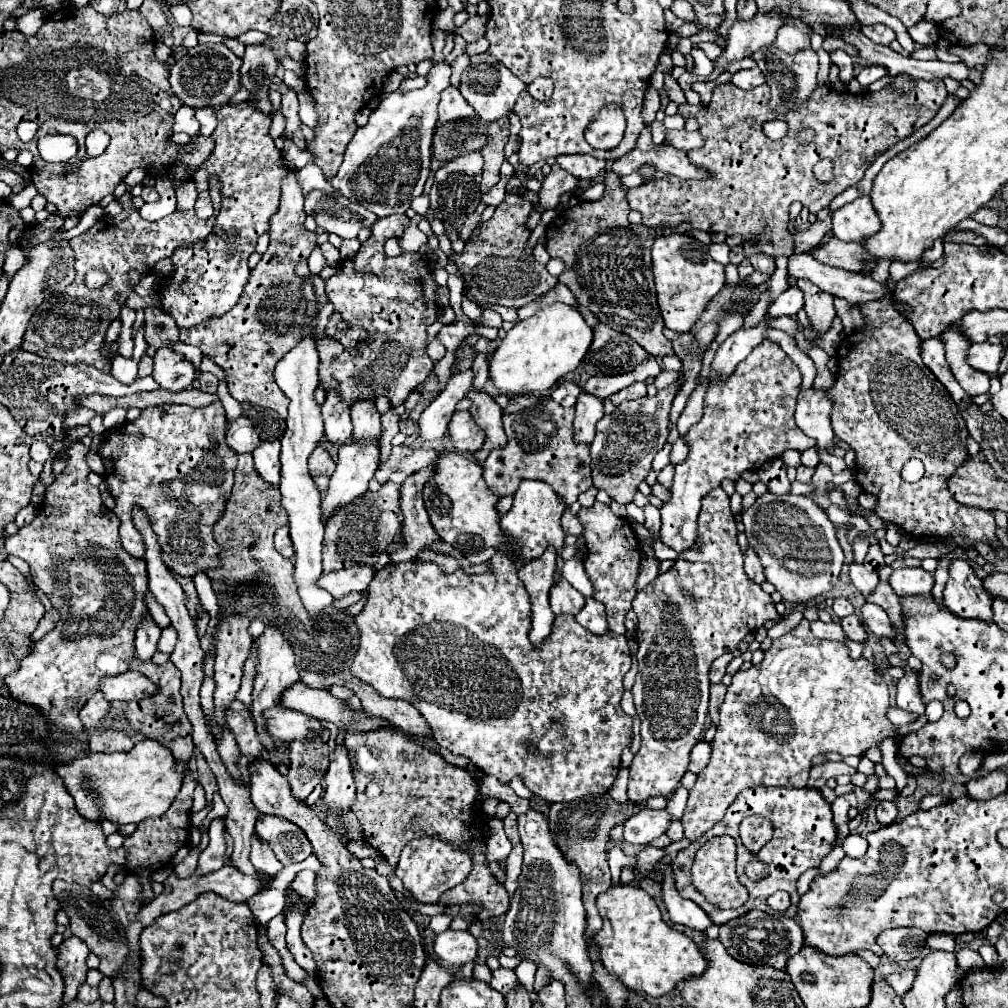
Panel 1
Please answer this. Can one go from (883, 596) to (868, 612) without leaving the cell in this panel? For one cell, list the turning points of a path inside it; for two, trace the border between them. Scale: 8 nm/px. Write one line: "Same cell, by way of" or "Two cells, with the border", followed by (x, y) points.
Two cells, with the border (864, 602), (877, 604), (888, 614), (890, 622), (893, 623), (893, 627), (897, 630), (896, 641)

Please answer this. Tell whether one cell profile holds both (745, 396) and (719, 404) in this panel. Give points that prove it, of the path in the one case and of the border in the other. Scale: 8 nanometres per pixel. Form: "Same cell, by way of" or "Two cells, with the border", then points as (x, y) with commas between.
Same cell, by way of (732, 399)

